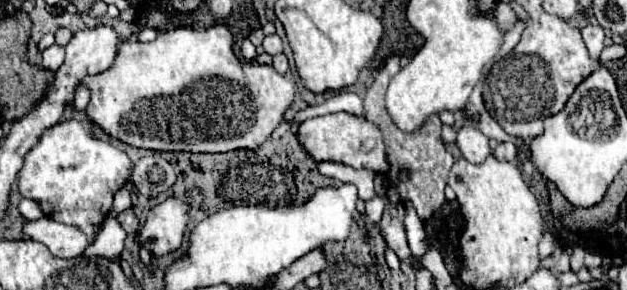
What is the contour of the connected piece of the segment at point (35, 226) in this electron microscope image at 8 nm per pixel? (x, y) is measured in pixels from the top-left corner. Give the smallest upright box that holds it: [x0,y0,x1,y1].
[23,218,89,258]

